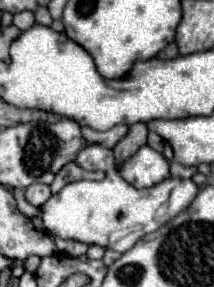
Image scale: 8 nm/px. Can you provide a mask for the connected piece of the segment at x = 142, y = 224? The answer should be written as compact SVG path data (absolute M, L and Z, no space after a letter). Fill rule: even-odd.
M100 144L84 146L78 154L78 166L96 166L104 168L104 180L100 182L72 182L66 184L58 194L52 194L44 206L40 206L40 214L30 218L34 230L48 234L50 238L64 238L64 240L76 240L84 242L88 246L98 244L104 248L112 248L118 252L130 250L144 234L150 234L158 230L166 220L174 218L178 212L186 210L190 206L190 200L198 194L198 186L192 180L182 178L168 178L152 188L138 190L132 184L128 184L114 164L114 154L110 148L104 148ZM114 230L126 230L122 238L114 244L110 244L110 234Z

